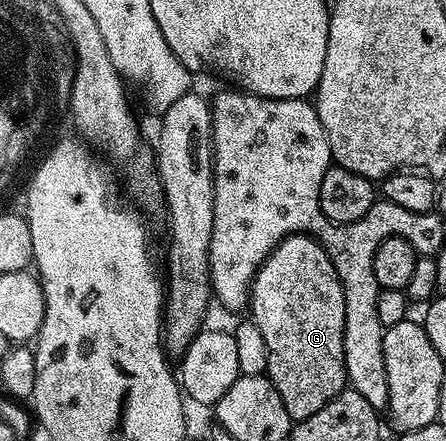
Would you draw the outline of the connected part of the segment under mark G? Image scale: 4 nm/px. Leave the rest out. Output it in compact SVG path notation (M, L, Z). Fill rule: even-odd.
M295 233L281 239L268 253L264 264L256 270L250 294L250 319L266 338L268 352L267 378L278 391L293 422L322 411L330 399L338 396L348 379L344 358L344 328L346 327L346 299L338 279L338 271L315 237Z

